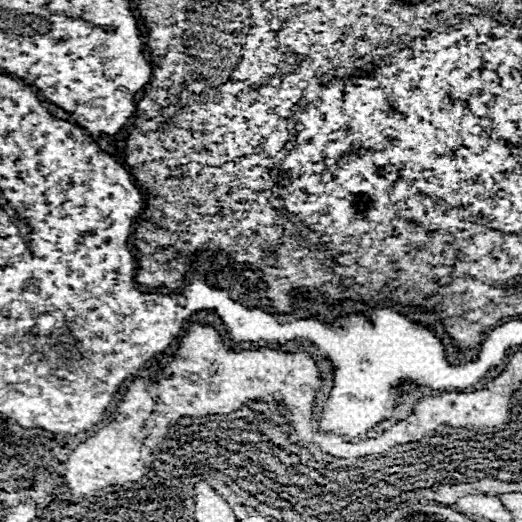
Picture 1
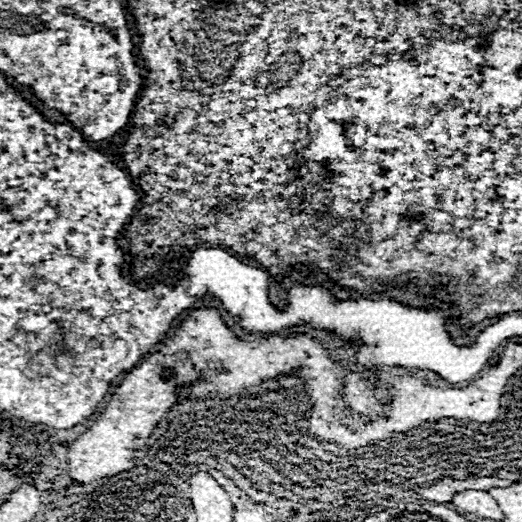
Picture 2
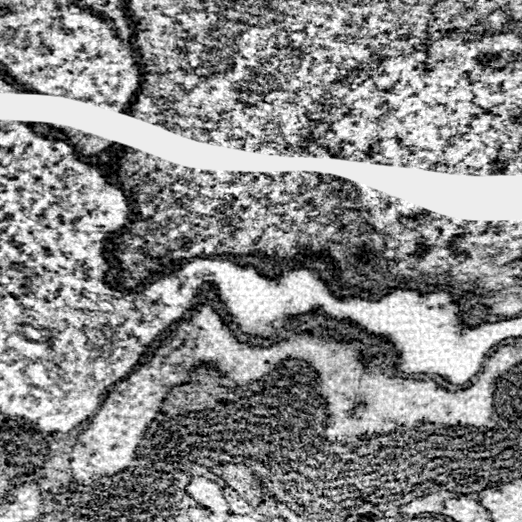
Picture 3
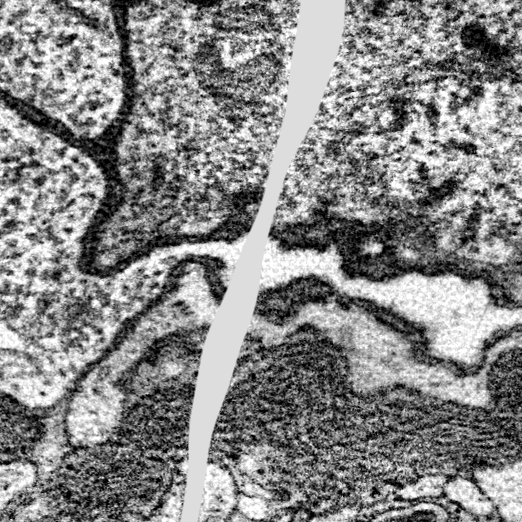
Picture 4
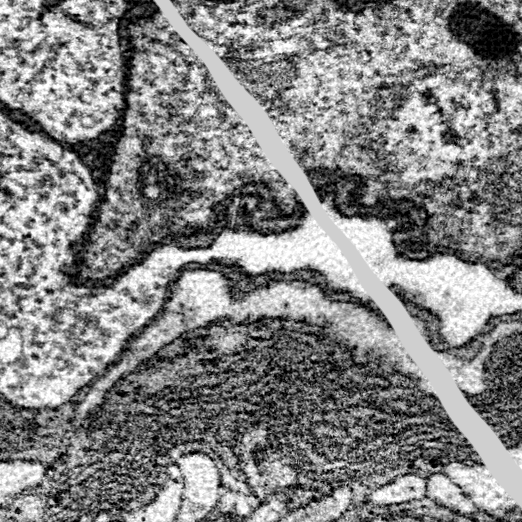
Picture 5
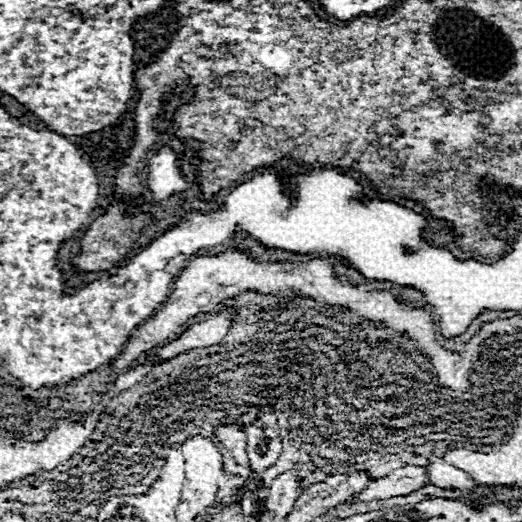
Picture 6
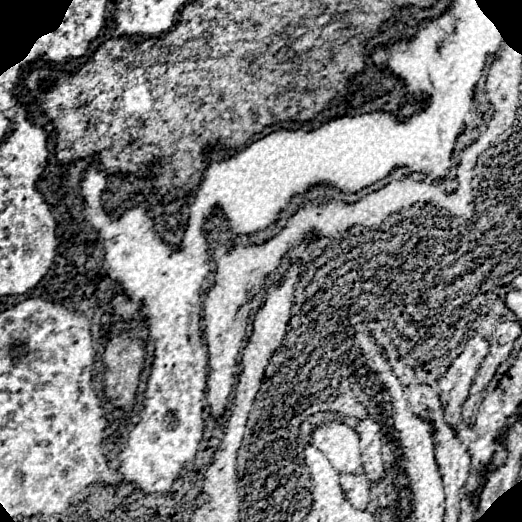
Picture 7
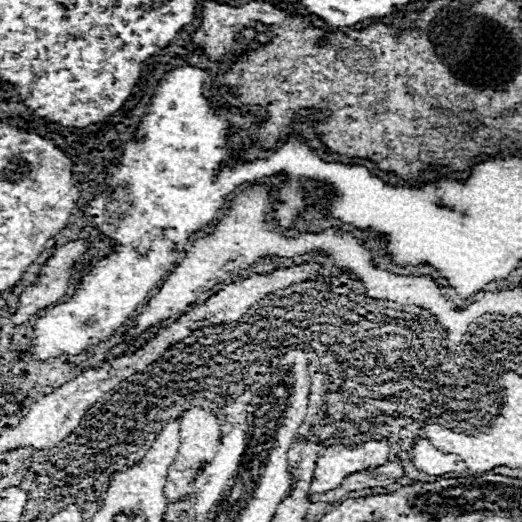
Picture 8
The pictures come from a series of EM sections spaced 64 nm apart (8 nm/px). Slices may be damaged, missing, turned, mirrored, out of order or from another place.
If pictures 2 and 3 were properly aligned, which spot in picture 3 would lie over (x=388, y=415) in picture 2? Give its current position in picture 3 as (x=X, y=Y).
(x=386, y=431)

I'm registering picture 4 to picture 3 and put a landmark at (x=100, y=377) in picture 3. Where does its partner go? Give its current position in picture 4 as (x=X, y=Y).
(x=79, y=363)

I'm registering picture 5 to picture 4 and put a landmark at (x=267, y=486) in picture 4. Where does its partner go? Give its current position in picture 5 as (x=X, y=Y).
(x=253, y=488)

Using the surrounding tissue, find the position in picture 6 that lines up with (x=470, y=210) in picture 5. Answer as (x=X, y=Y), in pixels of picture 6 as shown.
(x=463, y=215)

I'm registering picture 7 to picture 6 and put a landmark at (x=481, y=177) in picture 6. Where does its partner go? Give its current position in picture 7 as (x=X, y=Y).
(x=373, y=54)

